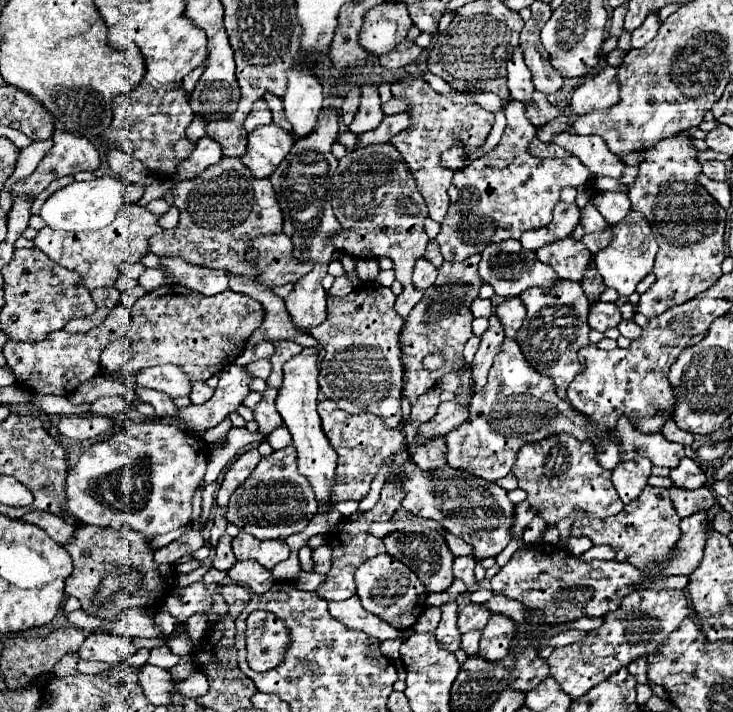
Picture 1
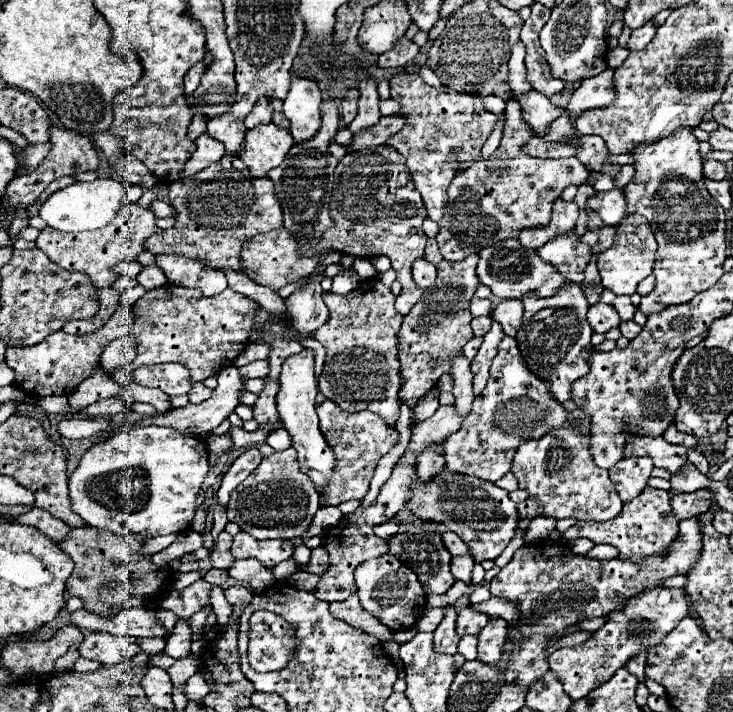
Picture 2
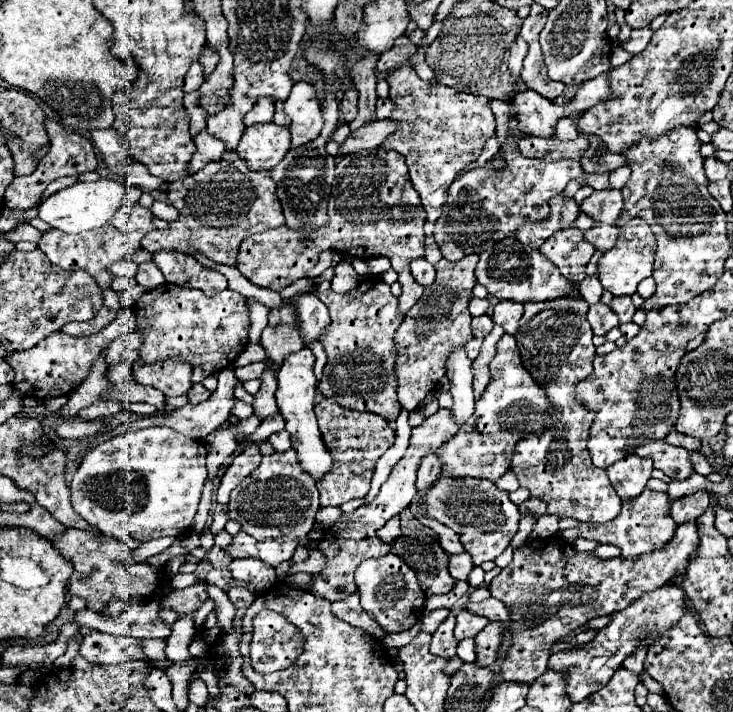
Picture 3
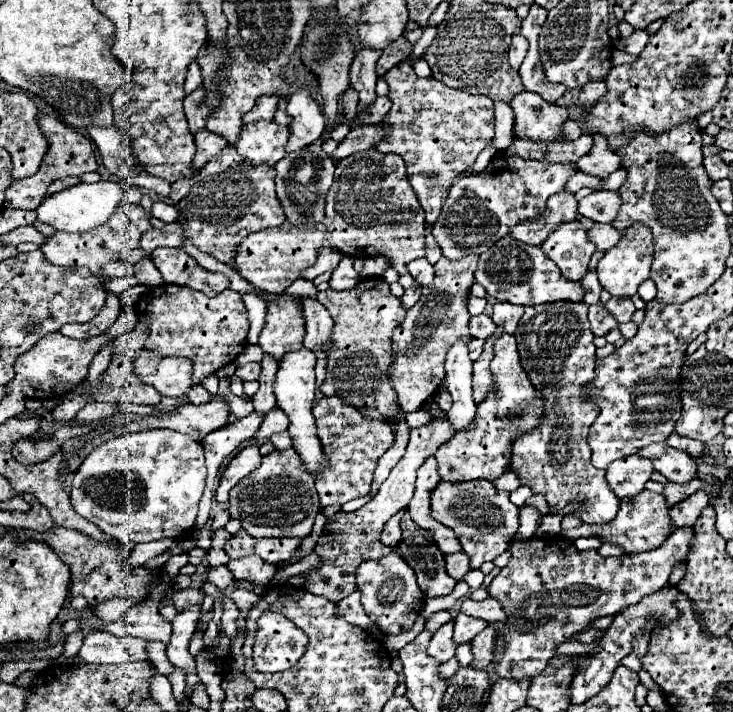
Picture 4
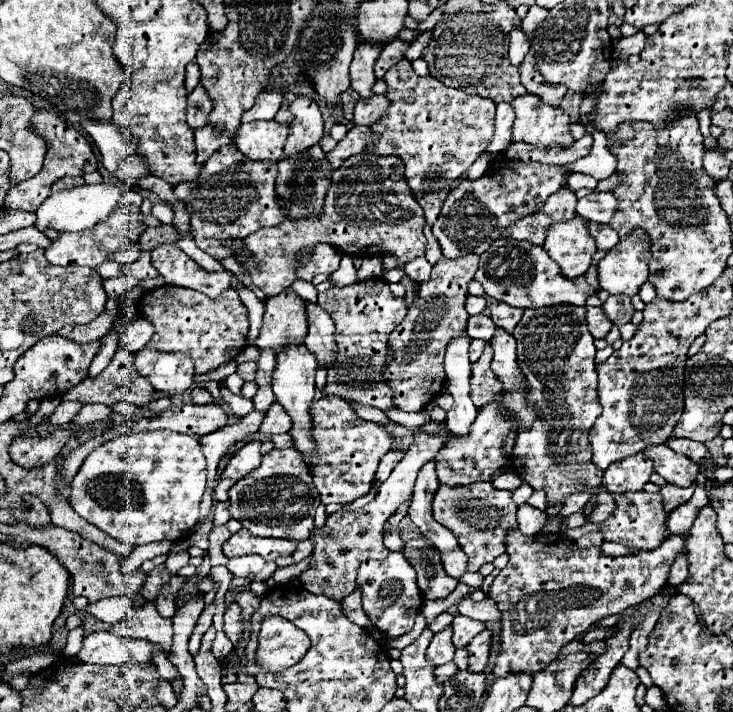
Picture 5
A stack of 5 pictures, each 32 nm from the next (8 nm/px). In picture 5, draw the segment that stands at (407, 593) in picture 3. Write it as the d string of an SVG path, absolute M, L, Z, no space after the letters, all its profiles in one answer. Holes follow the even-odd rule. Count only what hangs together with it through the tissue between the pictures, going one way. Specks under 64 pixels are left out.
M392 552L386 560L364 562L358 570L358 588L362 590L362 610L370 622L388 638L408 634L414 618L422 606L422 596L416 586L416 570L408 564L404 554Z

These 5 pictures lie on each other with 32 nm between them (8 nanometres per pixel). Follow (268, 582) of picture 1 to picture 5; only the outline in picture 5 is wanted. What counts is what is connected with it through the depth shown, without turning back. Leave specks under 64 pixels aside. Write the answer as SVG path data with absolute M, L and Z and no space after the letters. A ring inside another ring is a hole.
M250 554L250 556L240 556L240 558L230 558L226 568L234 576L244 576L244 578L250 578L250 580L266 580L274 574L276 564L264 560L256 554Z

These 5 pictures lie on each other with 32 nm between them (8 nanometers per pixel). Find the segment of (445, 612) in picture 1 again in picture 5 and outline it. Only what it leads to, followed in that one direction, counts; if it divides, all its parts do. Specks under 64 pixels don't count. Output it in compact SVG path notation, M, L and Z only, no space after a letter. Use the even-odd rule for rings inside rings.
M450 628L434 634L428 650L426 650L426 658L432 666L442 666L446 662L452 660L454 656L454 648L452 648L452 640L450 640Z

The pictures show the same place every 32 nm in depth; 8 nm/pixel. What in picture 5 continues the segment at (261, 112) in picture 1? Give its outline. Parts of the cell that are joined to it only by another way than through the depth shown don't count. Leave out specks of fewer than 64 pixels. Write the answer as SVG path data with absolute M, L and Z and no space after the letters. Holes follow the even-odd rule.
M274 88L274 90L264 90L258 94L256 104L242 114L242 122L254 122L254 120L272 120L276 112L280 110L284 102L284 90Z

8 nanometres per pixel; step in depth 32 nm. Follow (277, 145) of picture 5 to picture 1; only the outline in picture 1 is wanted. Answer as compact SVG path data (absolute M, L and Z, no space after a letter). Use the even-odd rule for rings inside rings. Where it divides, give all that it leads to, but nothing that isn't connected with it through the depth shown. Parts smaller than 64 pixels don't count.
M276 124L258 126L254 132L248 134L248 146L242 162L250 168L252 176L268 178L290 152L292 144L292 134L278 128Z

